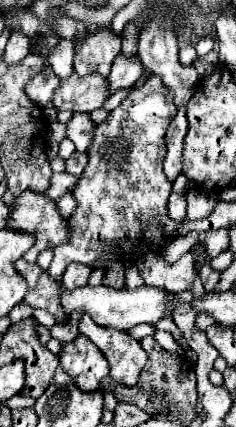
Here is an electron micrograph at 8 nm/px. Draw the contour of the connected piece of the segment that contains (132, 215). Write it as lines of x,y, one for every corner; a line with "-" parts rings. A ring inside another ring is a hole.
150,77
142,87
136,87
128,97
110,111
106,123
96,127
94,143
88,147
88,165
72,191
78,207
70,215
72,239
54,249
54,259
48,273
62,277
70,263
94,265
108,243
118,243
124,261
138,261
144,253
160,251
178,227
166,213
166,201
172,193
172,181
162,171
166,153
164,133
176,117
172,93
160,83
160,77

